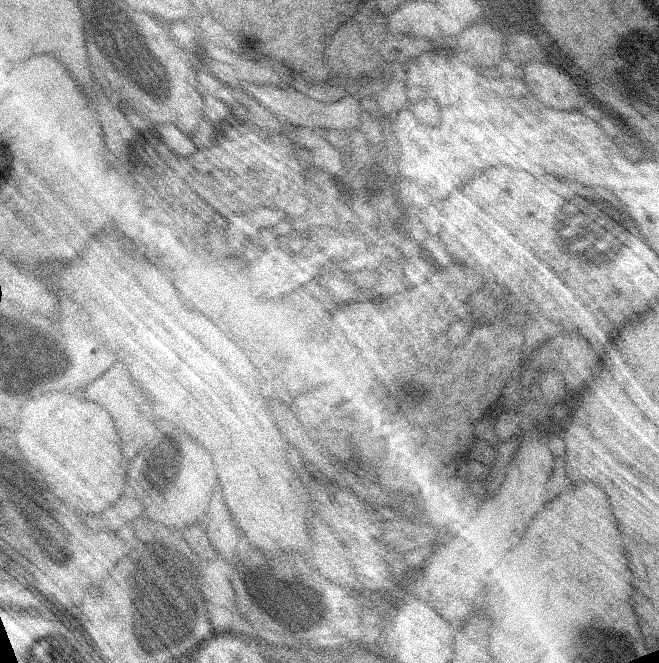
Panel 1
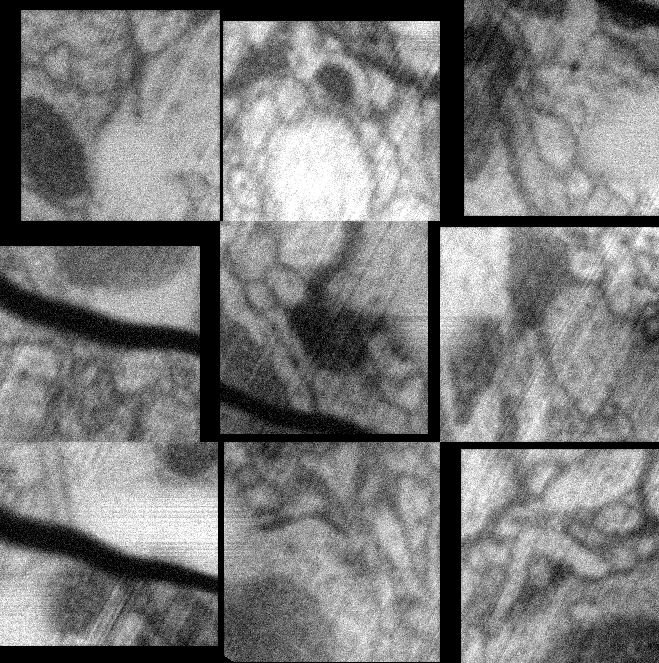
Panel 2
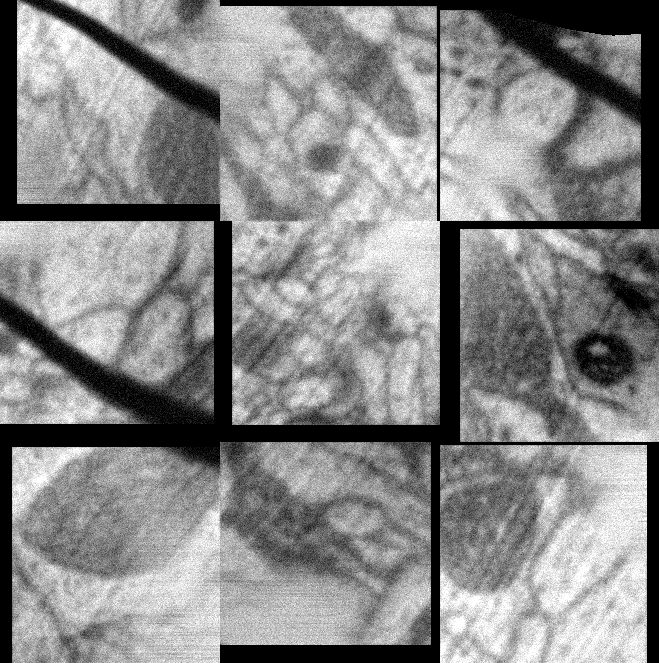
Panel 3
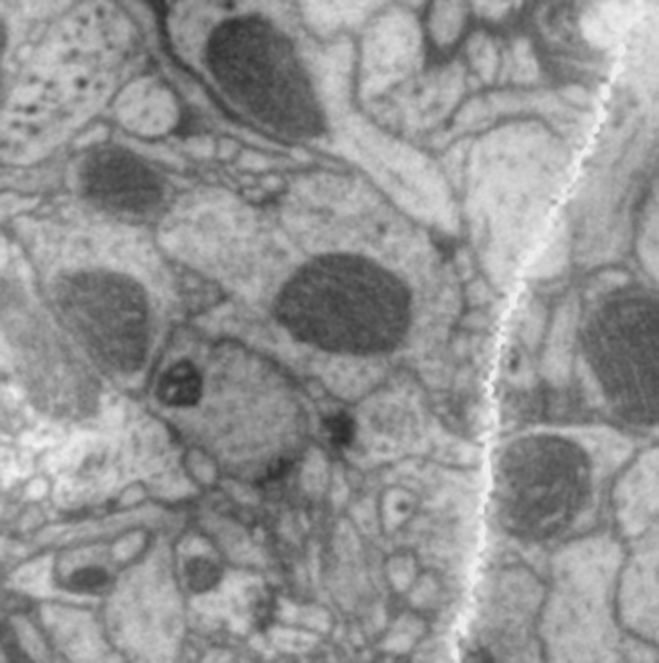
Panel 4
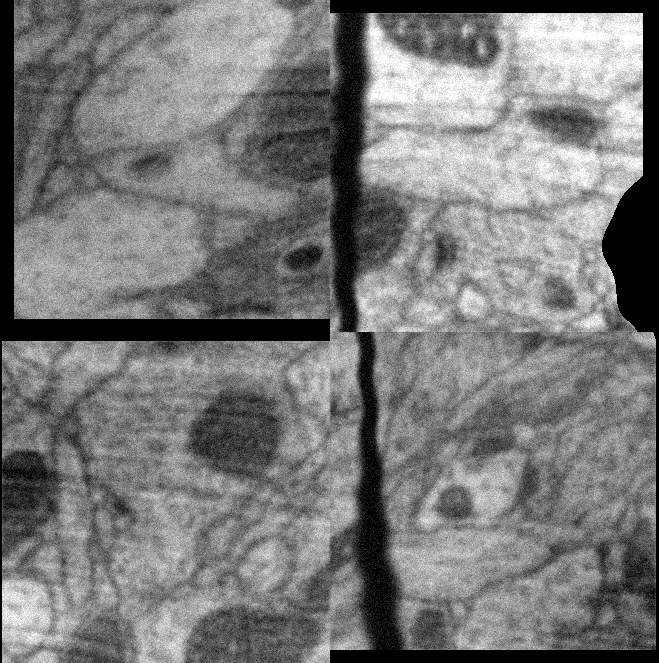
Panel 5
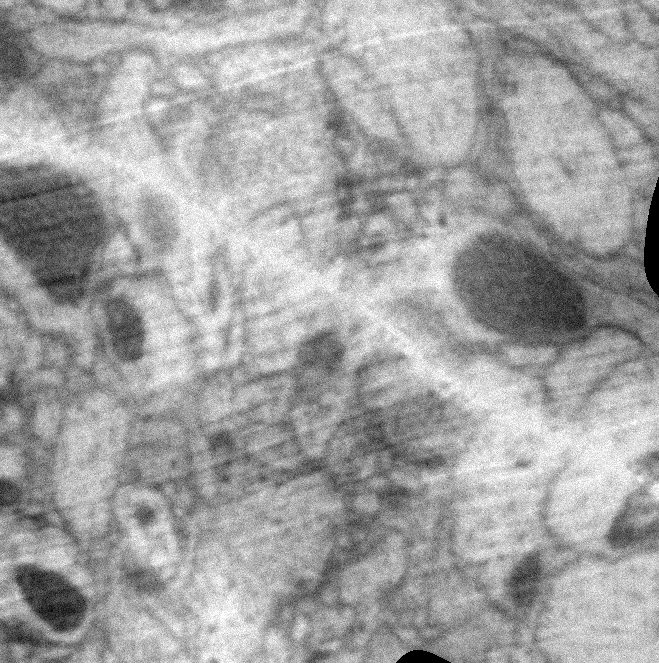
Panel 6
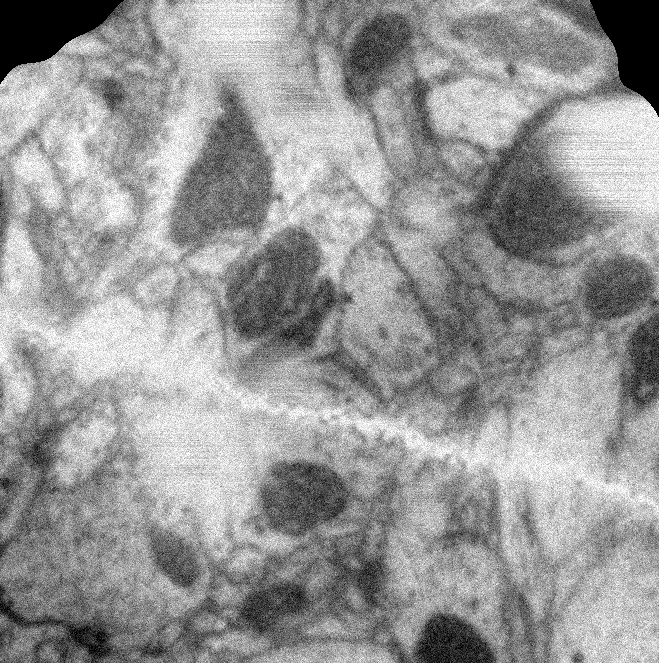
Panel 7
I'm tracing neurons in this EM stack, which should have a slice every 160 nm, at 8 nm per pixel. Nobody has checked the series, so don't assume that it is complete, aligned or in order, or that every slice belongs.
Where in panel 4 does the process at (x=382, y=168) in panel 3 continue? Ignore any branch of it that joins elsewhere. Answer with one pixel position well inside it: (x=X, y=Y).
(x=127, y=545)

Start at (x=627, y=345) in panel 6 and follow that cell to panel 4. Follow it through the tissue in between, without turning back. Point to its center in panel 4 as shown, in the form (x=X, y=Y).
(x=657, y=479)

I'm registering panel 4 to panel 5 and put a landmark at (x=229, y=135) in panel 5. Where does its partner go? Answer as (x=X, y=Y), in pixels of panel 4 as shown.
(x=631, y=272)

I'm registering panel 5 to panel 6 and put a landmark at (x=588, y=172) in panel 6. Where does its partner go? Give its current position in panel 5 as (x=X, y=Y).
(x=176, y=53)

